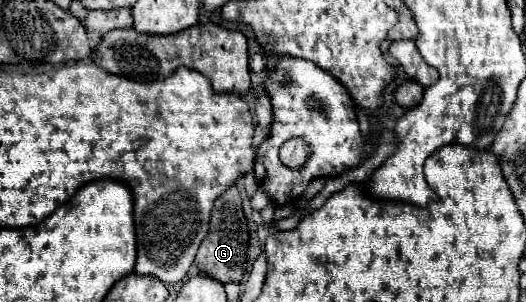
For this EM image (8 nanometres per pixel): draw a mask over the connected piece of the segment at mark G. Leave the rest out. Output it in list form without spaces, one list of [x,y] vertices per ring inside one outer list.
[[[233,185],[229,187],[213,205],[211,221],[209,221],[209,235],[201,243],[195,265],[199,271],[211,275],[213,279],[227,283],[227,281],[243,281],[245,277],[245,263],[247,263],[247,223],[241,207],[239,189]]]

